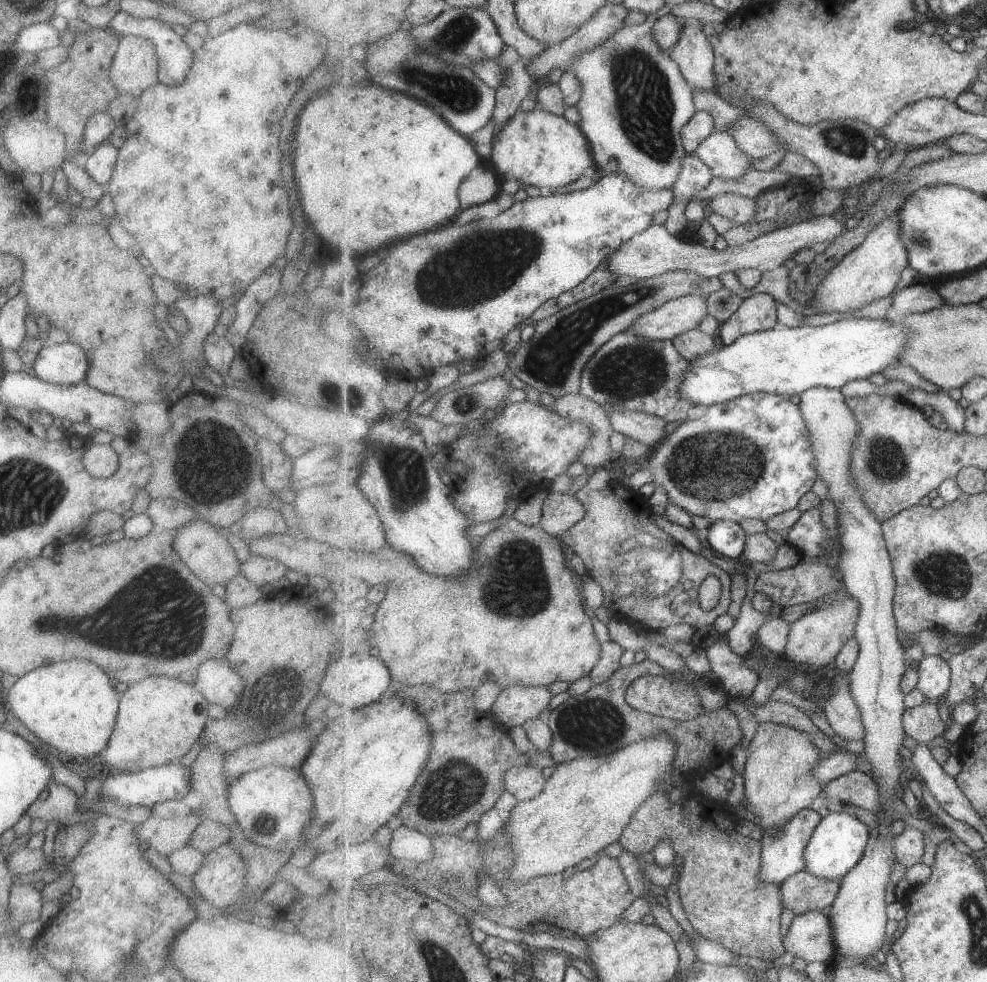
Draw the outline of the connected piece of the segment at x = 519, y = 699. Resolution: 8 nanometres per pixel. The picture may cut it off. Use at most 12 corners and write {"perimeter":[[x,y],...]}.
{"perimeter":[[513,684],[490,716],[506,729],[545,714],[549,687]]}

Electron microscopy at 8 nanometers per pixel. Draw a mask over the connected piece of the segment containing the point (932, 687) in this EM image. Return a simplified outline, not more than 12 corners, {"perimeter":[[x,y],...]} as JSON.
{"perimeter":[[944,655],[919,662],[918,687],[930,702],[951,688],[951,666]]}

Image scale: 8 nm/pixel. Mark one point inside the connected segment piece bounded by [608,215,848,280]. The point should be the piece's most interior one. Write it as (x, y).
(654, 251)

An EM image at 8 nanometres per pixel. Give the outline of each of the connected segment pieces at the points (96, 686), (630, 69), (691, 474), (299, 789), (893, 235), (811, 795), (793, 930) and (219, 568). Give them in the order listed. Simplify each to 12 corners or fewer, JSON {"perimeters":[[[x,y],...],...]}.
{"perimeters":[[[87,660],[18,677],[6,710],[59,756],[91,758],[120,699]],[[621,28],[566,70],[594,168],[673,190],[693,86]],[[764,392],[667,435],[639,474],[710,522],[815,486],[800,406]],[[264,766],[226,788],[241,835],[299,849],[311,794],[294,768]],[[897,212],[841,260],[813,306],[844,313],[897,291],[909,252]],[[759,724],[743,774],[762,834],[779,836],[825,784],[807,732]],[[811,910],[783,933],[786,951],[832,964],[829,915]],[[191,520],[173,550],[208,587],[240,571],[236,541]]]}

